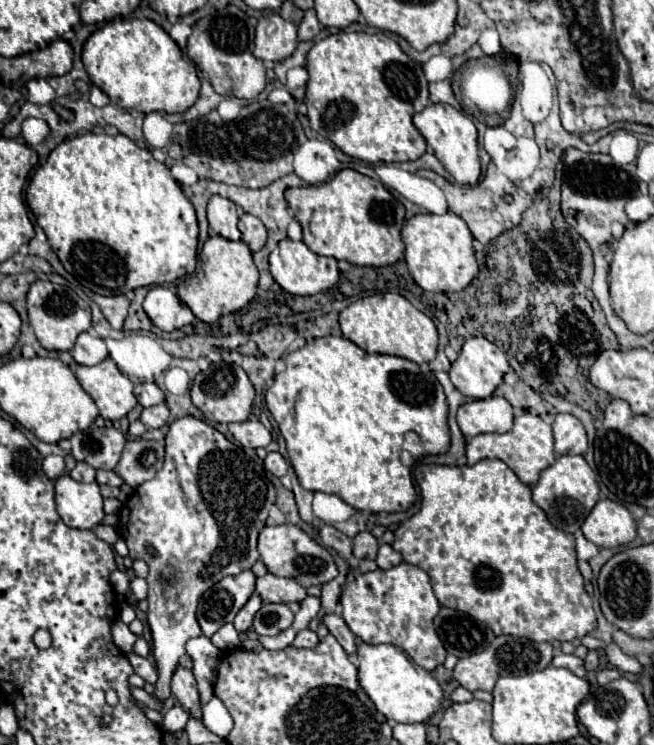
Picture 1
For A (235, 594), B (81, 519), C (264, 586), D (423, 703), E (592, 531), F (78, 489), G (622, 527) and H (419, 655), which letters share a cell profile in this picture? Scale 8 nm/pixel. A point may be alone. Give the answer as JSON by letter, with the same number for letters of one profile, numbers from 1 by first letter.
{"A":1,"B":2,"C":3,"D":4,"E":5,"F":2,"G":5,"H":6}

